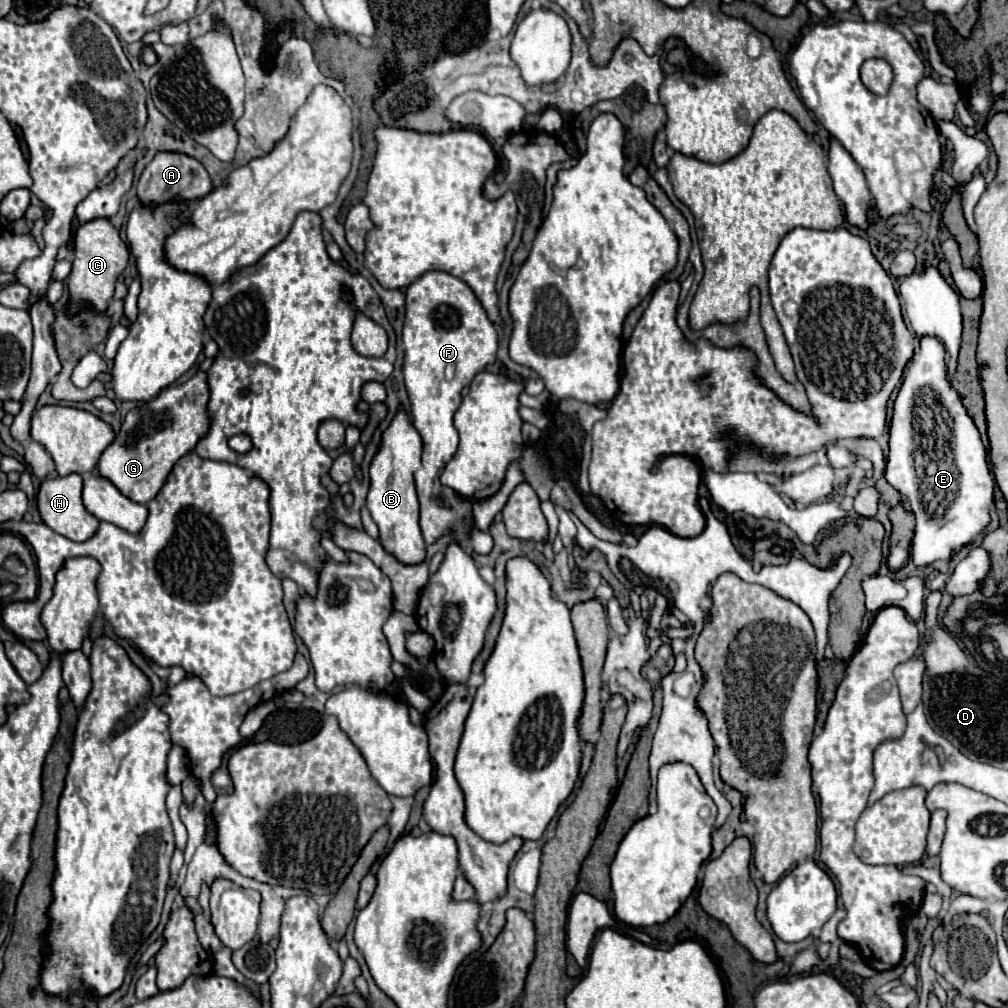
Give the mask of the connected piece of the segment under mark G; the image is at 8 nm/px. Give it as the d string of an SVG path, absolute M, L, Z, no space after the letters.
M197 371L187 383L167 387L153 401L131 409L115 441L103 451L99 459L99 477L111 481L131 501L149 503L151 497L155 497L155 493L161 489L175 461L191 451L199 437L207 433L207 397L207 375Z

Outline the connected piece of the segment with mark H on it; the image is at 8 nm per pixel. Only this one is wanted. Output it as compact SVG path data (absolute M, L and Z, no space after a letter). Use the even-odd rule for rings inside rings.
M71 473L67 477L47 477L37 491L37 509L39 509L43 523L47 527L51 527L55 533L65 535L71 541L89 539L99 525L99 519L95 519L85 509L83 499L81 499L81 491L83 491L83 479L77 473Z

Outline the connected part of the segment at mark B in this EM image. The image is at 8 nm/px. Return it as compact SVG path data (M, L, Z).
M399 407L393 421L383 431L379 451L369 467L371 485L367 493L367 509L379 527L381 545L407 565L419 563L425 557L425 541L419 529L419 501L413 483L413 473L421 465L421 449L421 437L413 427L409 413Z

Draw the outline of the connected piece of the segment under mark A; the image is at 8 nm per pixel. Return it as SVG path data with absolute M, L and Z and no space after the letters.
M157 151L155 157L147 163L143 169L139 183L137 183L137 197L143 203L149 201L169 201L173 197L183 197L183 199L199 199L211 191L211 179L205 167L195 159L179 151Z

